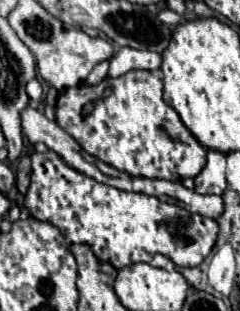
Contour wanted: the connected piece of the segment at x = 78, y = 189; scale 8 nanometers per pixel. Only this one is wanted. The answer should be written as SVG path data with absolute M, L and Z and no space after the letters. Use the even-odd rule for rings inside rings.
M33 153L33 175L31 185L25 195L25 207L29 209L31 217L39 221L47 221L55 225L67 243L87 243L93 253L101 261L109 261L113 267L129 267L135 263L149 263L155 253L161 253L169 257L177 267L197 267L205 261L209 251L215 247L219 225L217 221L201 215L191 215L181 207L161 203L157 197L145 195L145 193L127 193L103 183L93 181L91 177L85 177L85 173L69 167L57 153Z

